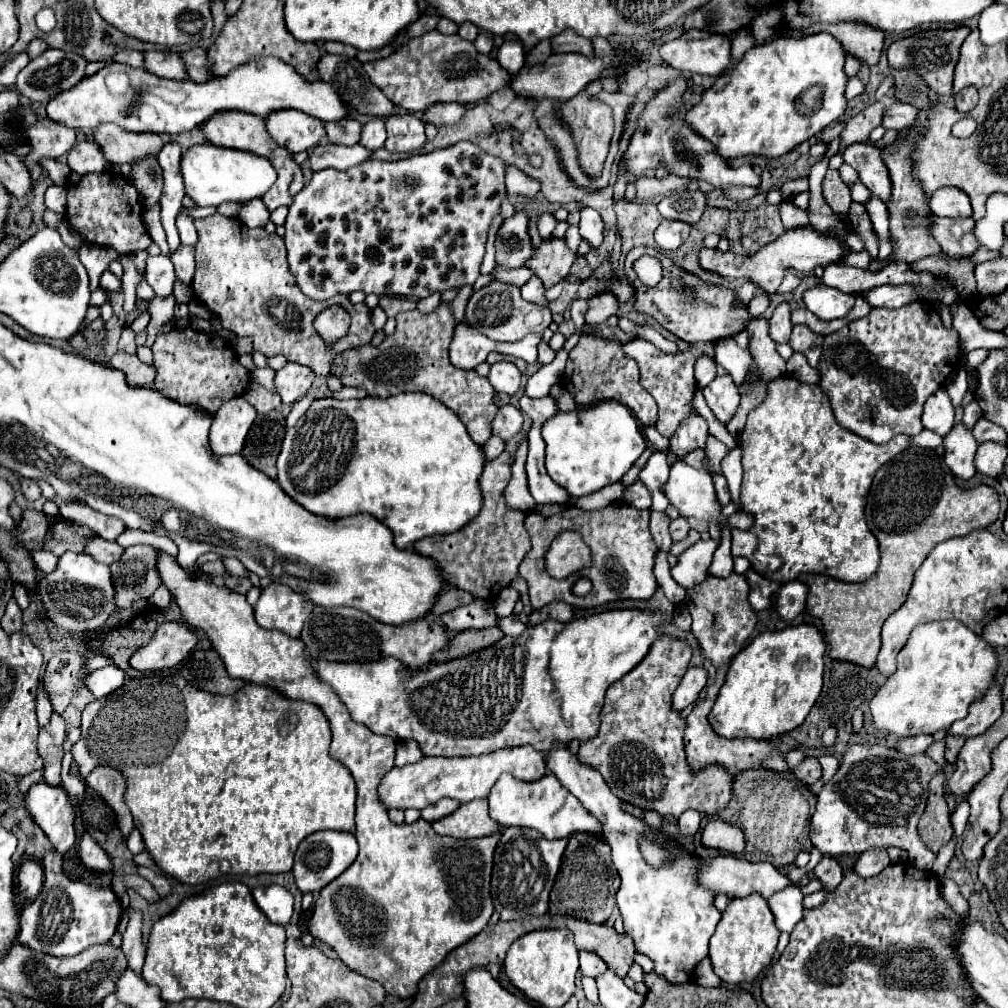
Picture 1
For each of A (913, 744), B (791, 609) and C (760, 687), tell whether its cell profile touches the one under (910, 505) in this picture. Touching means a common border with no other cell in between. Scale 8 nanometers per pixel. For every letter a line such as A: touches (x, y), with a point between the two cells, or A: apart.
A: apart
B: touches (807, 591)
C: touches (825, 640)

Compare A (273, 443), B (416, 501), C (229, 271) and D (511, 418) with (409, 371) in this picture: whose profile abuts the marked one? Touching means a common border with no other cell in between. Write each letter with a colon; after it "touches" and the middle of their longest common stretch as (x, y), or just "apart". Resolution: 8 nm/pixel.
A: apart
B: touches (436, 400)
C: touches (343, 352)
D: touches (491, 422)

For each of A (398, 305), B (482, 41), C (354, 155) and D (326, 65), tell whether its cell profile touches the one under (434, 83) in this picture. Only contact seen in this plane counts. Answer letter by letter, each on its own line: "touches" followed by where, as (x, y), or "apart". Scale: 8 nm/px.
A: apart
B: touches (479, 50)
C: apart
D: touches (378, 87)

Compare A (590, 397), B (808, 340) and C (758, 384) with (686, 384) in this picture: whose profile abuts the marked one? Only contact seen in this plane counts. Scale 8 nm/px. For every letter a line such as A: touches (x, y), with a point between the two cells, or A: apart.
A: touches (640, 381)
B: apart
C: apart

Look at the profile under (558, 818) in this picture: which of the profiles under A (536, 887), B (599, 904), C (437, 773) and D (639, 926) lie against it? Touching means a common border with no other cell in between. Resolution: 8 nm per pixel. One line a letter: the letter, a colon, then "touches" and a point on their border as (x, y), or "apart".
A: touches (535, 830)
B: touches (587, 835)
C: touches (516, 778)
D: touches (579, 801)

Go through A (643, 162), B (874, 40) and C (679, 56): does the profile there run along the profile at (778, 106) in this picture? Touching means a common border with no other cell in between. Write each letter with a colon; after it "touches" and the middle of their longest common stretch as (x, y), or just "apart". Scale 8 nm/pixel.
A: touches (706, 138)
B: touches (819, 32)
C: touches (724, 71)

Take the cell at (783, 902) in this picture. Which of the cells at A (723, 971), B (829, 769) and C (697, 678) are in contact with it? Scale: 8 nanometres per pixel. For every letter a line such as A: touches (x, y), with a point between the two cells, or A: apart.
A: touches (773, 916)
B: apart
C: apart

